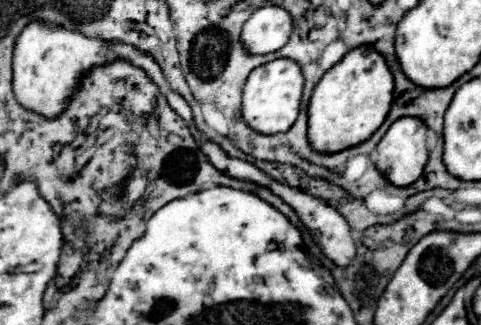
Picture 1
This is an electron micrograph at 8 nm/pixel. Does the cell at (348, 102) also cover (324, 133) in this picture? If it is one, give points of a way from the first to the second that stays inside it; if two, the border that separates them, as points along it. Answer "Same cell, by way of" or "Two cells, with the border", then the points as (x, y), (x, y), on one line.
Same cell, by way of (327, 114)

